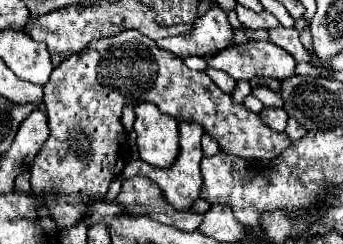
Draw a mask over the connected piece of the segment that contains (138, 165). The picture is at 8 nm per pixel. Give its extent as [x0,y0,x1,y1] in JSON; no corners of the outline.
[122,122,204,210]

